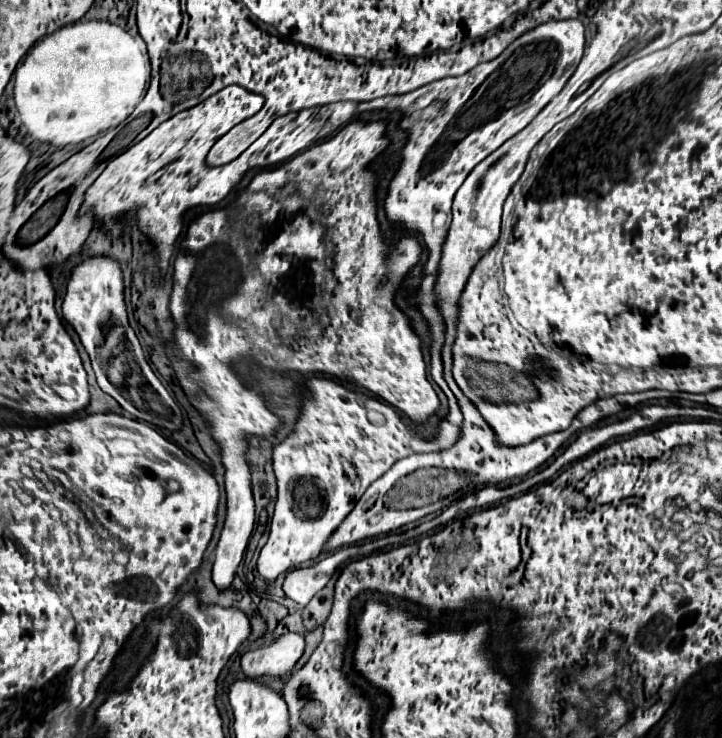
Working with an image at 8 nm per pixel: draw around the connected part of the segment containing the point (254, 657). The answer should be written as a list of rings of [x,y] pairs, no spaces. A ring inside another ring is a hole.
[[[285,634],[267,648],[251,650],[241,656],[241,668],[251,680],[279,680],[283,674],[289,674],[291,668],[303,656],[305,642],[299,634]]]

